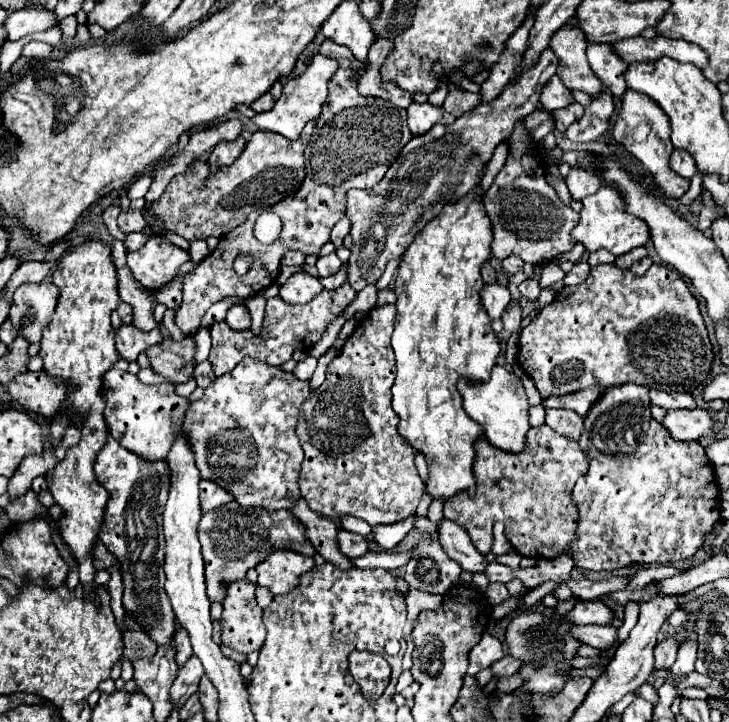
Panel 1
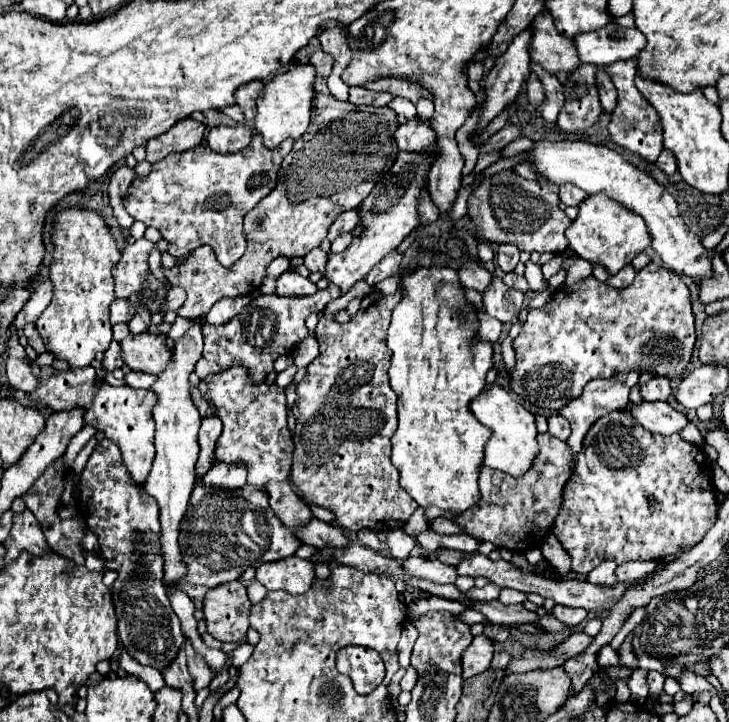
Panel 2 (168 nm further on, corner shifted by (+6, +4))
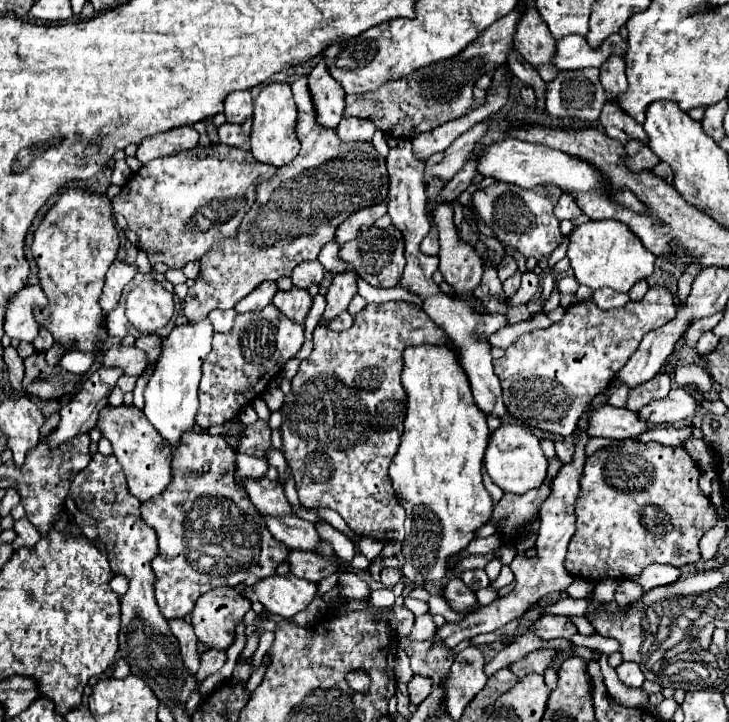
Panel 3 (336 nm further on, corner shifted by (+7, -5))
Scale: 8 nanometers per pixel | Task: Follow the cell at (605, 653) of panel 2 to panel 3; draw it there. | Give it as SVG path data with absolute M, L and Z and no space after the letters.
M624 661L624 663L620 663L620 665L616 667L616 673L618 673L620 681L622 681L624 685L628 685L628 687L640 687L640 685L644 683L644 673L640 671L640 667L638 667L636 663Z

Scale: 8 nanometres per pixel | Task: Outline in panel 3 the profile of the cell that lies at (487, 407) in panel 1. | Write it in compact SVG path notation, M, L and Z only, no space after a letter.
M502 423L496 431L492 431L490 435L490 443L486 447L484 453L484 467L486 473L490 475L490 479L506 493L516 493L522 495L528 489L534 489L538 485L542 485L544 477L546 477L546 467L548 467L548 459L544 455L544 451L540 449L540 441L538 437L534 437L532 433L528 433L526 429L522 429L520 425L514 423Z

